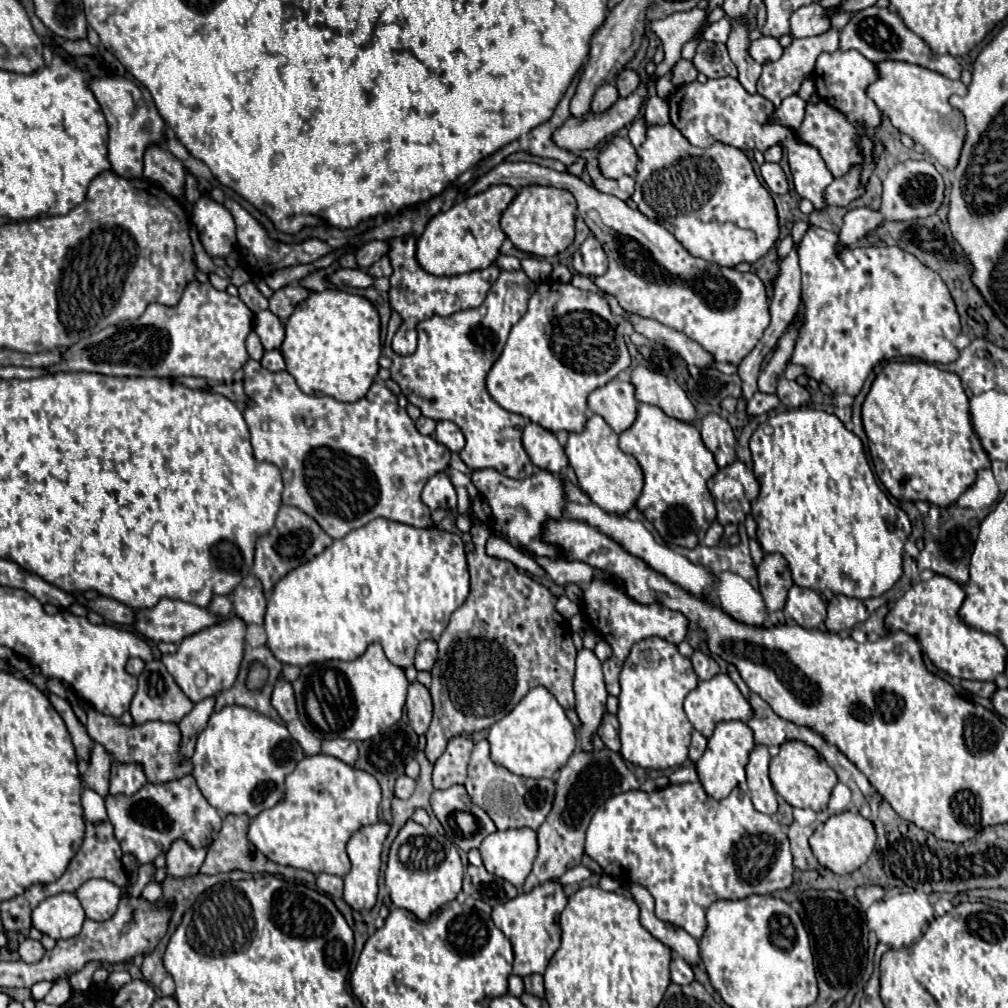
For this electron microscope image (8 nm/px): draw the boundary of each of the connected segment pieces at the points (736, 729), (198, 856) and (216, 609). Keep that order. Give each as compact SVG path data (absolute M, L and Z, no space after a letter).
M720 721L716 725L712 737L708 737L708 747L706 747L704 755L696 761L698 779L710 797L720 801L720 799L728 797L728 793L734 787L738 787L740 783L746 781L744 767L748 763L748 755L750 755L752 747L754 747L752 729L744 721Z
M176 839L166 853L168 875L174 877L196 875L200 871L200 865L204 863L204 857L206 857L206 847L194 849L184 839Z
M214 595L208 605L208 611L216 617L228 617L232 613L232 601L224 595Z

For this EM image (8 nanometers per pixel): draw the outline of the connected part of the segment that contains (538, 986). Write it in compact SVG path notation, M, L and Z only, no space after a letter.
M528 975L528 977L524 977L524 985L526 985L526 993L536 995L536 997L544 997L542 975Z

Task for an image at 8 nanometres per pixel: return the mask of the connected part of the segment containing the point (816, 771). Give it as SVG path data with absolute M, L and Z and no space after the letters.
M786 741L780 745L780 753L770 761L770 781L780 797L792 807L808 807L814 811L822 811L828 805L834 785L838 777L834 769L824 761L824 757L804 741Z

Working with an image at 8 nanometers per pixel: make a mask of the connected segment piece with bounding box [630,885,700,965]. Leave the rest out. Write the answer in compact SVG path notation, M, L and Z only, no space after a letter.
M630 885L630 893L632 893L634 901L640 907L640 921L642 921L642 925L656 939L660 939L674 953L678 953L684 961L688 961L690 965L698 965L700 963L700 955L698 955L696 939L692 935L688 935L682 927L676 927L672 923L664 923L664 921L658 919L656 913L654 913L654 899L642 885Z

